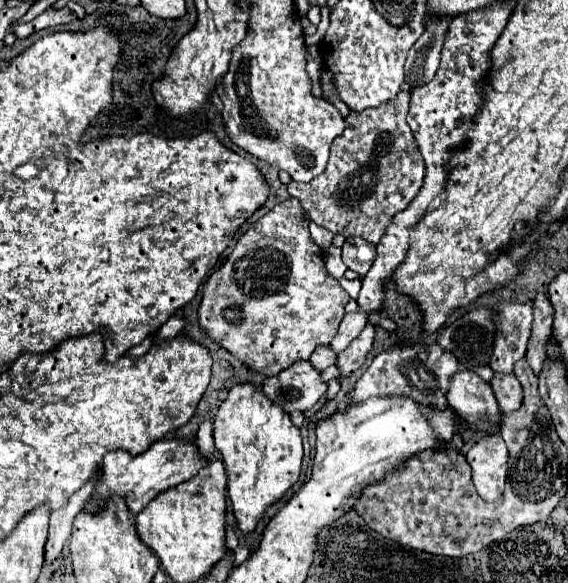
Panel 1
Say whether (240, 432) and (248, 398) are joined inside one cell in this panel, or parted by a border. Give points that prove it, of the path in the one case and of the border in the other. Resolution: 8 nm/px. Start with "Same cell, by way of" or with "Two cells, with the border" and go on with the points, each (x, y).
Same cell, by way of (245, 415)

